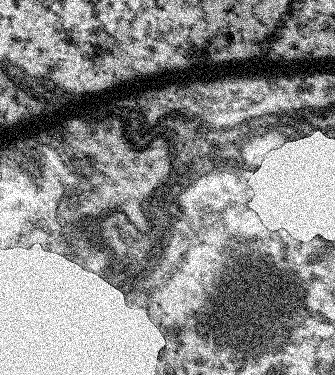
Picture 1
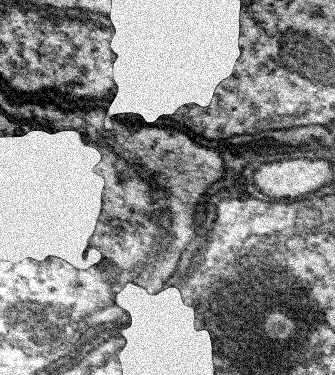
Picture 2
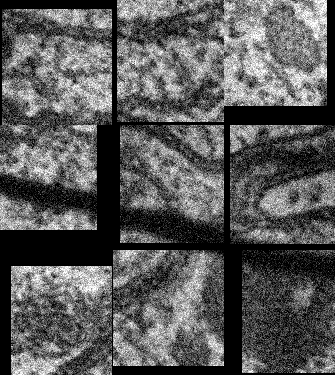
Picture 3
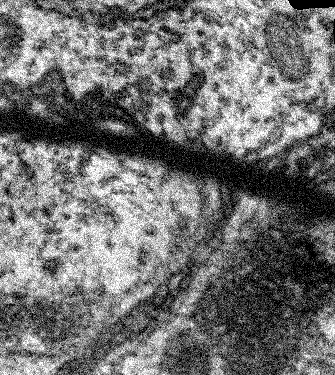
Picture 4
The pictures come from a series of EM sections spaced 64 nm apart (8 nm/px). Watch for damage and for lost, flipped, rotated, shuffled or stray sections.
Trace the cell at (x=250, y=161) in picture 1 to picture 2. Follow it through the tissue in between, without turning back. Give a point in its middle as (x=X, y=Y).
(x=288, y=178)

